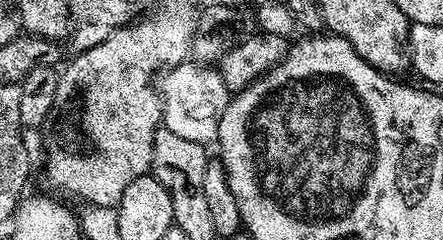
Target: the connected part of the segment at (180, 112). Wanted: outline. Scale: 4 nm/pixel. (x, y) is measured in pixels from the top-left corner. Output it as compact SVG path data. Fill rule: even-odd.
M192 61L178 63L159 76L158 90L162 100L163 130L178 133L178 137L186 137L186 141L205 145L217 142L218 125L230 98L219 70L197 65Z

